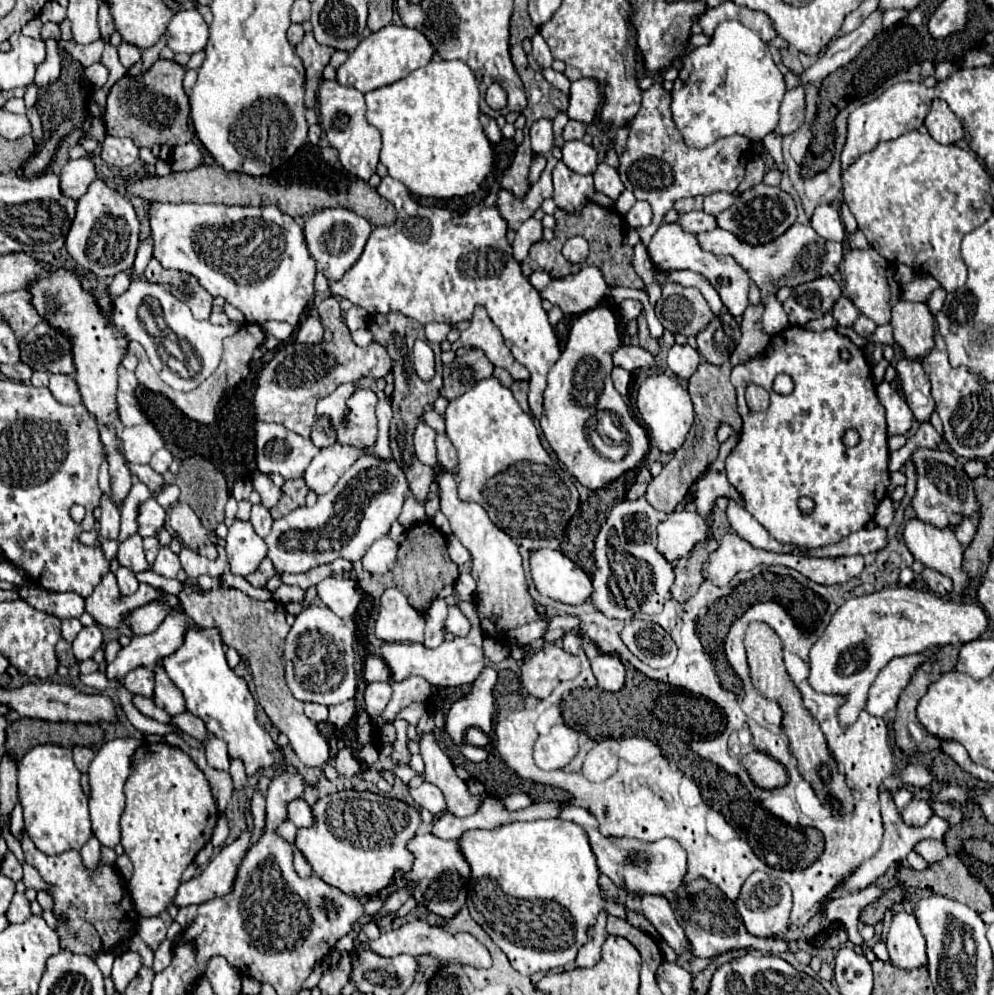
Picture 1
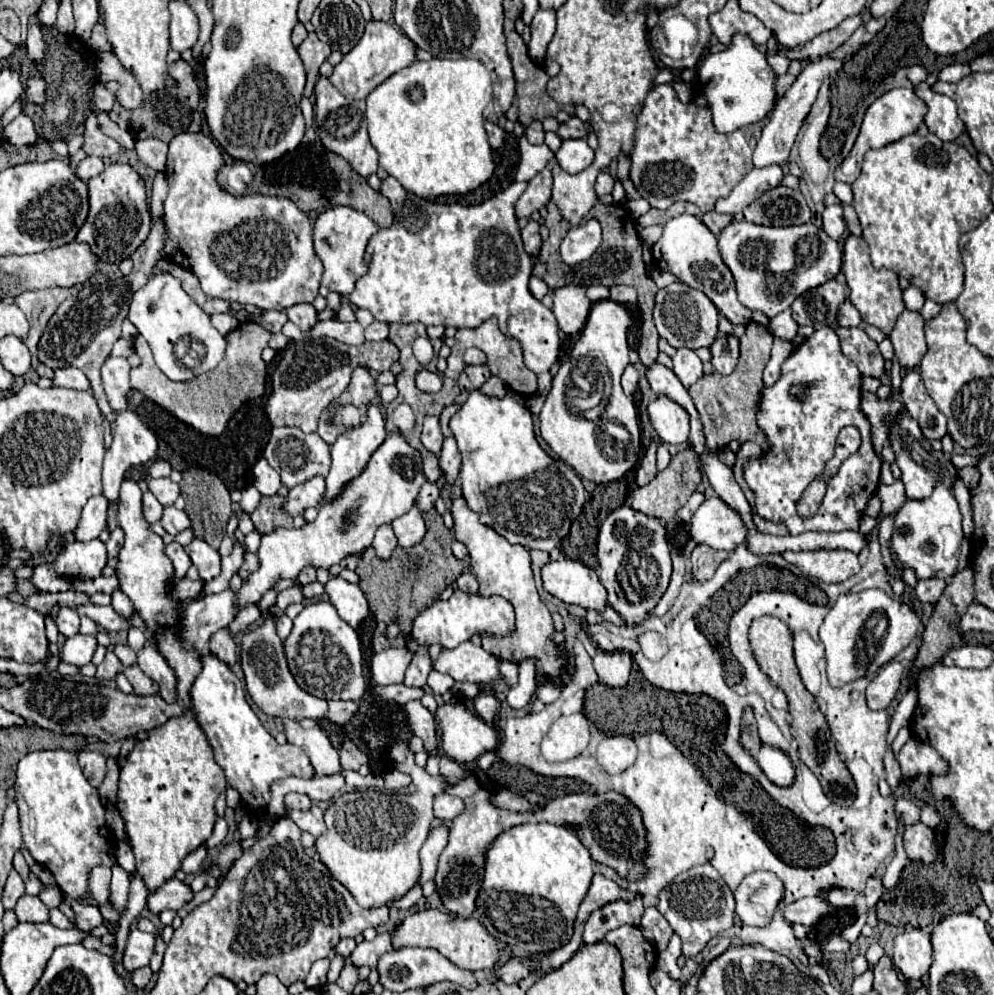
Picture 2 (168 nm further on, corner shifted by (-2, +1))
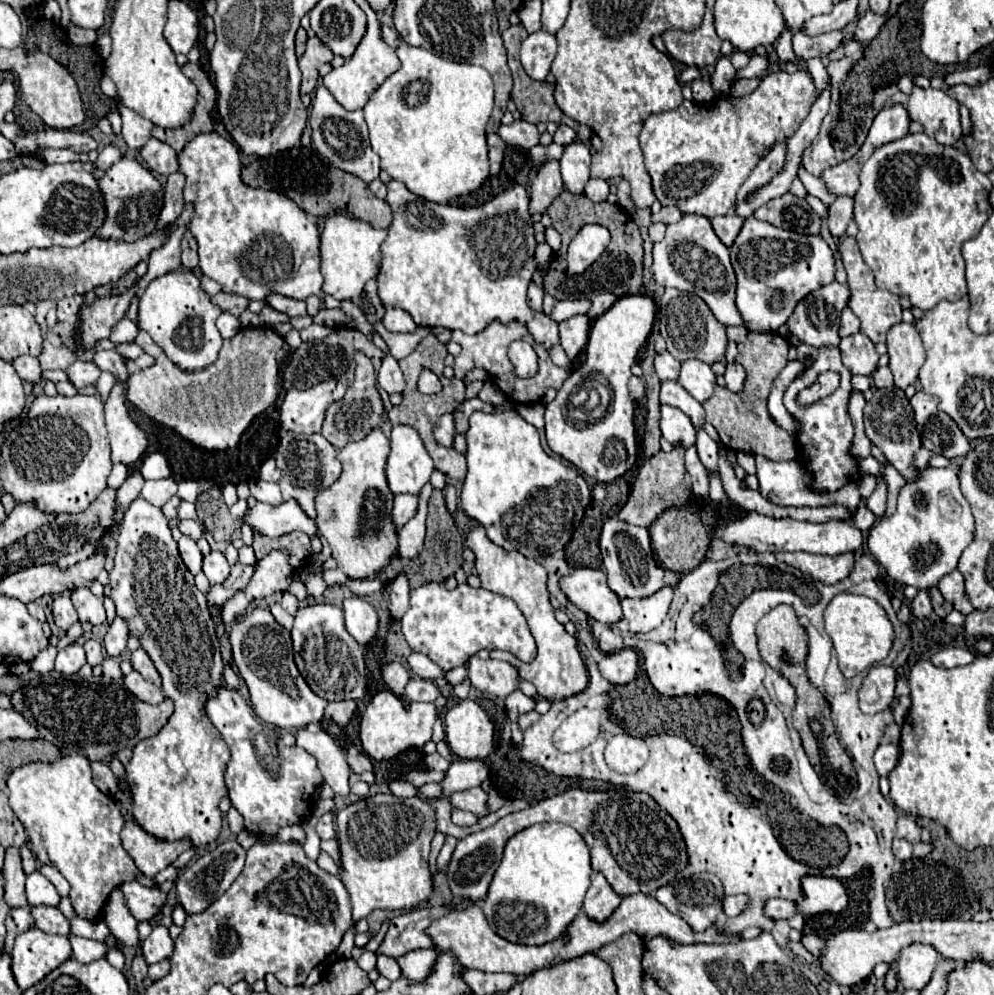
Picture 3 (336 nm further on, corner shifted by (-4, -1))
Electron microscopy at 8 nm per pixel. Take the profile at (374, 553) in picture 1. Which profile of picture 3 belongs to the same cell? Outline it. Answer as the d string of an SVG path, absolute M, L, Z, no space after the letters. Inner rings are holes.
M396 495L390 513L394 529L402 529L402 525L416 513L416 507L418 507L418 495Z

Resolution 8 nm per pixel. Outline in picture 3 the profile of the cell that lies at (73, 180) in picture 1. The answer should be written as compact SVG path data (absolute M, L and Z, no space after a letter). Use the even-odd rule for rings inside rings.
M104 147L100 153L98 153L98 159L96 159L96 167L98 169L102 169L102 171L106 171L106 169L110 169L118 159L122 159L122 155L120 155L120 151L116 149L116 147Z

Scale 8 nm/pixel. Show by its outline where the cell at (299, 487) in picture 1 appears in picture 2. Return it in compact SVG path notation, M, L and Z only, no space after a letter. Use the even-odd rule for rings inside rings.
M272 495L272 497L262 497L260 505L256 507L256 511L250 515L250 519L254 521L254 531L258 531L260 535L272 533L278 527L302 527L306 521L304 517L288 517L280 511L284 503L284 497L280 495Z

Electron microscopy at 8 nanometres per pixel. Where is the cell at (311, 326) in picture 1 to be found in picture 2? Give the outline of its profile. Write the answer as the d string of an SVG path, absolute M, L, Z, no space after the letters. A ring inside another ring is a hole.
M298 303L298 305L292 305L284 311L286 311L288 319L292 323L296 323L304 333L316 325L316 309L310 303Z

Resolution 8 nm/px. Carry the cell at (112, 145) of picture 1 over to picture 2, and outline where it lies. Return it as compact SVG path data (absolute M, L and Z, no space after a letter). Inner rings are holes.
M94 110L85 121L84 145L82 149L88 153L88 155L96 155L96 157L112 157L120 151L120 145L118 141L114 141L112 137L104 135L97 127L97 117L100 110Z

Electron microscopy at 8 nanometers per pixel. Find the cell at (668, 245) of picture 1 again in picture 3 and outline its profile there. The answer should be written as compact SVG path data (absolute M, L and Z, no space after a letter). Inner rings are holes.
M686 215L682 221L668 225L666 237L654 243L654 263L652 275L662 287L676 287L680 291L696 293L712 309L714 317L722 325L742 325L742 315L734 303L736 277L730 265L730 255L726 245L716 237L710 221L702 215Z

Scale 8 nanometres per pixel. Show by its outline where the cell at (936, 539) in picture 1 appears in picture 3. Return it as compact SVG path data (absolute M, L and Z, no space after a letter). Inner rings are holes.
M926 467L914 483L906 483L898 495L898 509L892 517L880 519L868 535L870 555L886 573L902 583L926 589L952 573L962 551L974 539L974 517L958 483L956 469Z

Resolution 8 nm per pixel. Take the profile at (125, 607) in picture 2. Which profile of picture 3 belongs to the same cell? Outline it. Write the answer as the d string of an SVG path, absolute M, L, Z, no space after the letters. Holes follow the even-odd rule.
M114 617L114 621L110 623L110 629L104 637L104 647L106 647L106 653L110 657L118 657L124 649L126 649L126 639L130 635L130 629L126 625L126 621L122 617Z

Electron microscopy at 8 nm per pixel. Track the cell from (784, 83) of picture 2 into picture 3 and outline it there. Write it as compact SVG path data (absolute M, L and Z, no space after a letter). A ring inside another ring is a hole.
M780 71L776 75L764 77L758 89L746 97L730 101L718 99L706 105L696 101L682 101L676 109L650 115L640 131L640 145L656 199L662 205L680 205L682 213L704 215L708 219L716 215L728 215L736 203L738 189L756 167L760 155L766 155L766 151L778 139L788 139L794 135L794 131L806 119L814 99L814 83L806 71L796 71L792 75Z

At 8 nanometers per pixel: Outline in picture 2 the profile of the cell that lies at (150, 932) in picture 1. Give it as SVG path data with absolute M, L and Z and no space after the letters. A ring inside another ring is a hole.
M158 937L158 945L156 945L156 951L154 951L154 955L152 955L152 959L150 959L150 969L156 973L156 971L160 971L160 967L162 967L162 957L164 957L164 949L166 949L166 945L164 945L164 941Z

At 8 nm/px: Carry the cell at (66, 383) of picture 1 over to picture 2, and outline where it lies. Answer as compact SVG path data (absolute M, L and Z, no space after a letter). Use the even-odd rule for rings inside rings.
M76 367L56 369L54 385L58 385L58 387L70 387L70 389L76 389L76 391L86 391L86 389L90 389L88 377L84 375L82 369L76 369Z

